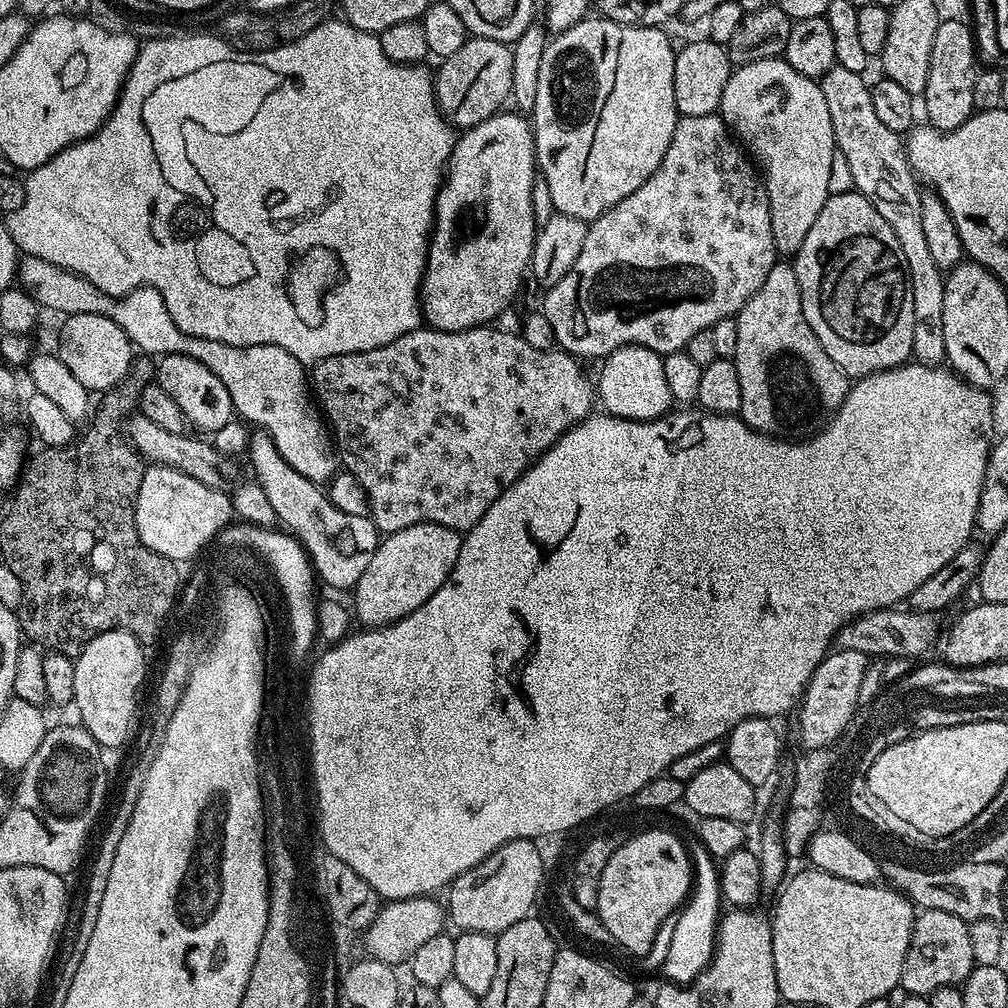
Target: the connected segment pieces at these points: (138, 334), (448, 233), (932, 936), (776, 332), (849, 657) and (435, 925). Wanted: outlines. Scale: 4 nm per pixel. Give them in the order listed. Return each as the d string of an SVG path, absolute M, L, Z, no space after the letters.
M21 255L18 260L18 284L33 296L41 309L49 308L64 316L102 314L118 322L126 338L141 353L155 354L157 357L182 354L202 362L206 370L222 378L222 386L226 386L230 394L233 413L265 432L274 442L278 454L282 454L282 458L286 458L286 462L290 462L302 478L310 478L310 482L324 486L336 475L338 448L332 445L331 434L324 432L326 424L310 391L309 373L305 365L294 358L294 354L282 350L282 346L230 346L213 339L191 336L178 330L158 290L143 287L130 290L126 296L107 296L86 278L75 276L70 270L46 262L44 258Z
M501 110L496 115L486 118L481 124L459 133L456 145L448 159L440 192L436 195L436 218L432 225L432 235L428 241L428 261L424 267L424 280L420 284L420 299L422 301L422 320L427 327L437 328L443 332L457 332L467 328L478 328L493 323L495 316L500 316L512 304L516 291L520 288L524 276L529 275L532 263L532 251L538 225L534 214L534 204L531 202L531 191L538 179L538 165L536 163L536 140L532 137L532 126L527 115L516 110Z
M924 908L917 915L900 979L900 988L907 995L929 997L941 988L963 985L964 979L977 965L974 950L970 946L968 926L969 921L954 914L946 914L946 910Z
M778 262L766 282L735 317L738 346L734 363L742 386L739 417L756 432L777 438L807 438L820 431L848 396L850 377L822 350L802 314L798 274L788 262Z
M835 649L824 657L815 668L807 690L801 696L798 714L798 742L803 748L810 744L826 744L834 734L844 732L856 708L859 707L858 692L862 678L870 667L870 658L858 650Z
M431 895L415 896L405 900L390 900L381 907L380 913L362 933L364 948L371 959L393 966L407 965L412 955L428 941L445 931L446 908Z

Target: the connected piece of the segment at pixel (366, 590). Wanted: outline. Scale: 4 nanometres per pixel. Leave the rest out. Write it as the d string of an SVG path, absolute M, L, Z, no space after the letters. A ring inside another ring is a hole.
M415 524L406 526L406 530L387 533L381 539L384 541L373 552L371 549L362 570L362 578L358 578L356 583L354 589L354 595L356 595L355 619L359 623L361 620L361 625L364 626L385 628L387 624L398 622L402 618L406 618L406 614L418 610L418 606L422 606L422 602L426 602L426 598L435 594L438 586L442 586L442 582L446 582L450 570L454 570L454 562L458 562L461 539L461 533L457 529L447 528L441 524Z

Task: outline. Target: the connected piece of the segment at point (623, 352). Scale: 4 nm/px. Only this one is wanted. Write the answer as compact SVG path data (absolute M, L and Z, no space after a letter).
M627 344L603 357L601 364L604 365L600 368L600 381L595 381L594 388L607 415L627 420L656 420L673 411L674 401L662 370L664 356L661 353L646 346Z

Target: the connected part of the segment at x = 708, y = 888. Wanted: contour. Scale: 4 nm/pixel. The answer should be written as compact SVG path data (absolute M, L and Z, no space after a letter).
M698 838L687 843L693 866L693 883L689 900L679 913L678 923L673 933L670 949L666 955L662 974L667 981L675 984L691 983L693 978L705 968L715 951L716 930L722 912L720 877L717 863L702 846Z

